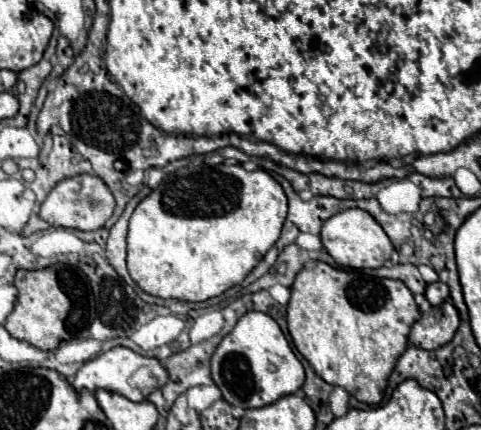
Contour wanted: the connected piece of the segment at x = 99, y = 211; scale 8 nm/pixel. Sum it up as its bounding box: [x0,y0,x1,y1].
[40,174,116,230]

